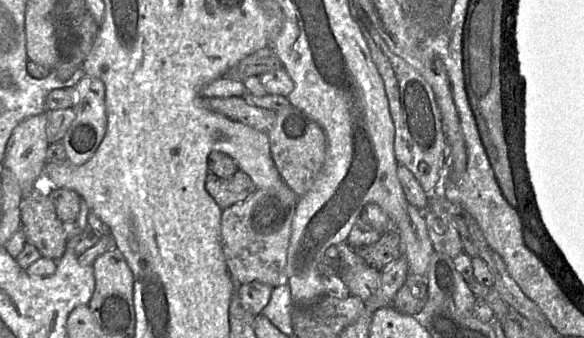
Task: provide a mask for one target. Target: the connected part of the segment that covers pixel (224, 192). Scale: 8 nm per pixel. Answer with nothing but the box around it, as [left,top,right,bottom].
[205,169,256,210]

